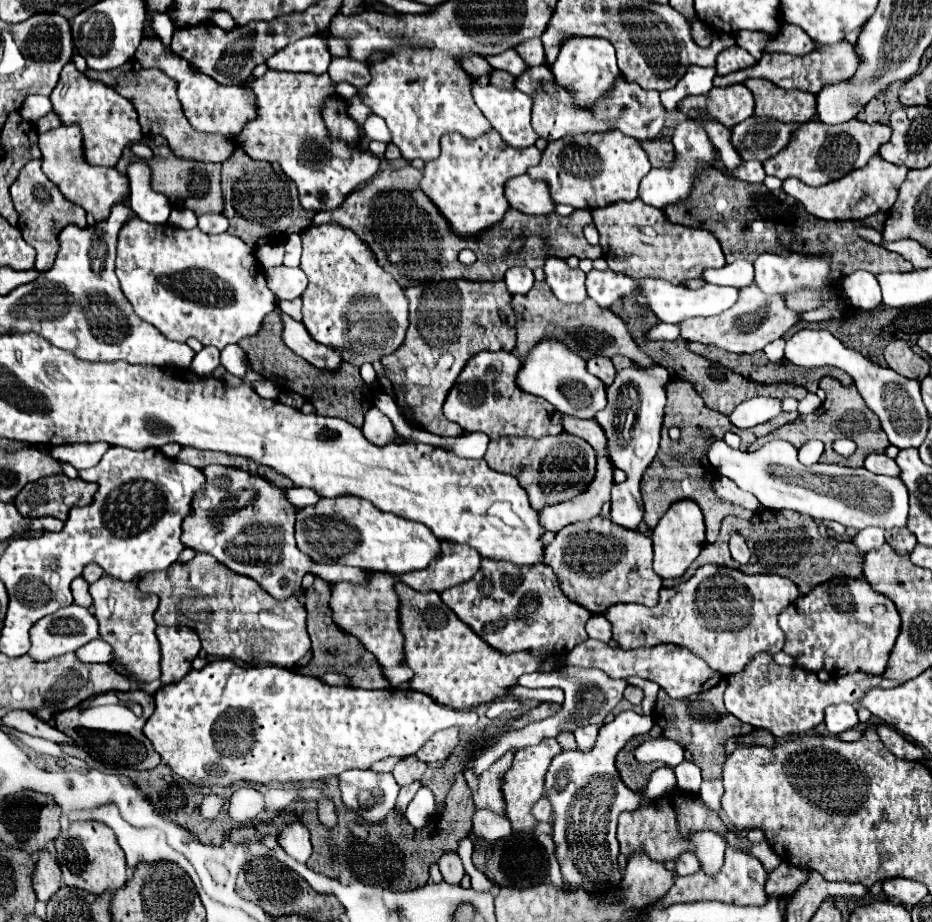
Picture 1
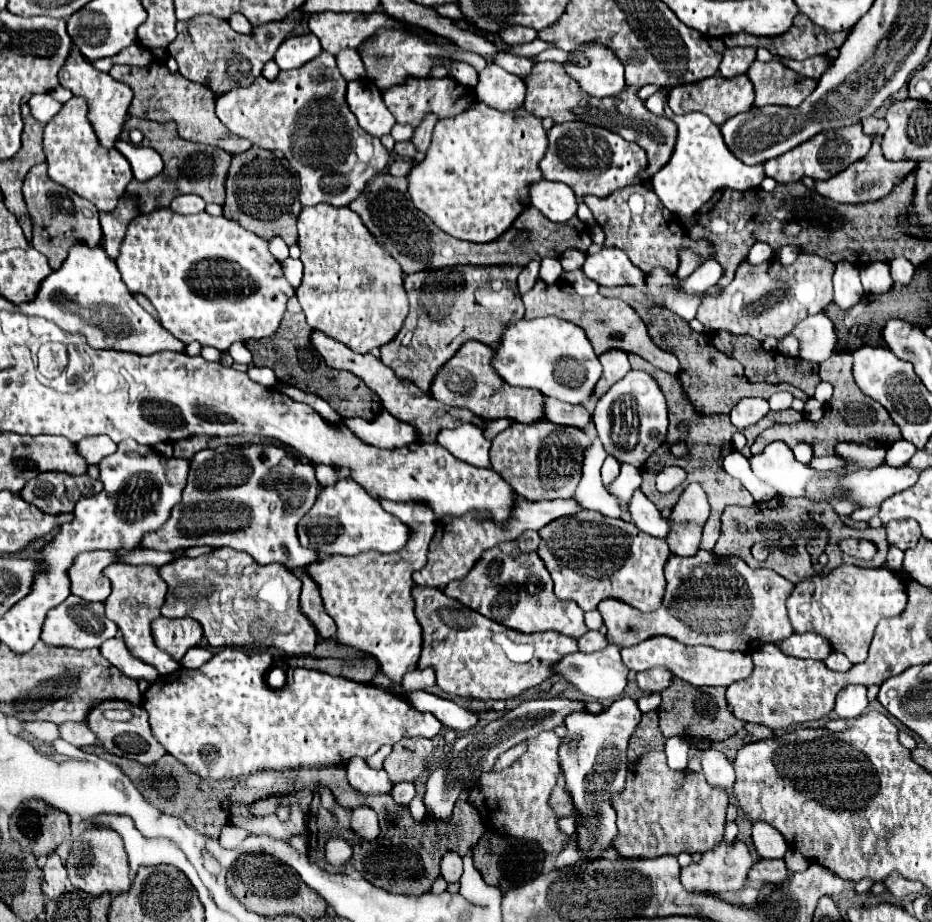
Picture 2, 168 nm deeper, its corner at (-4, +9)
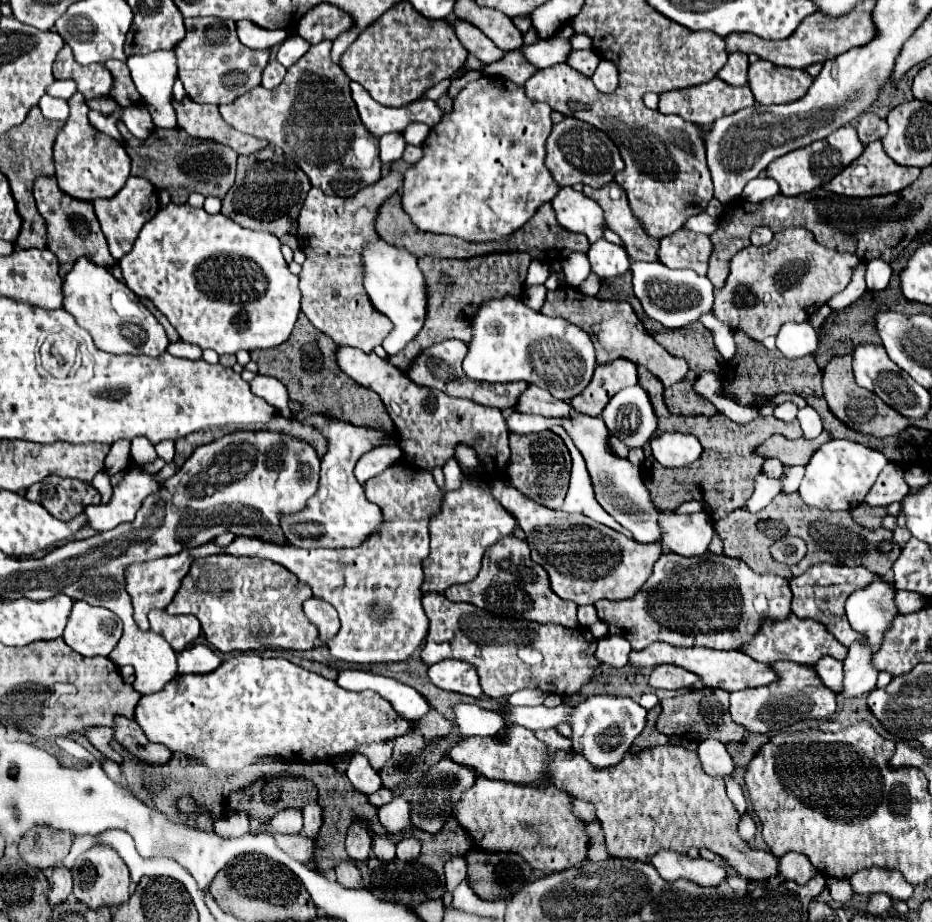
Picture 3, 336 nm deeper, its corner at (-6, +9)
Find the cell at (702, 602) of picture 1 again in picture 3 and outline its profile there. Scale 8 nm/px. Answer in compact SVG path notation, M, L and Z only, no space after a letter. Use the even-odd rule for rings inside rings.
M668 553L654 563L654 571L638 595L626 601L602 599L594 603L594 607L598 619L608 625L610 635L628 639L632 649L646 649L656 641L682 647L738 649L758 631L762 615L786 619L790 613L790 599L792 593L784 577L758 575L738 559L714 553L702 557ZM760 593L764 593L768 601L766 613L758 613L752 603Z

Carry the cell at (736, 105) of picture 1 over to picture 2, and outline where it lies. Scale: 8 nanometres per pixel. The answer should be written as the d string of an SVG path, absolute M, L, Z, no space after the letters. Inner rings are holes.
M714 75L714 77L706 77L702 81L696 81L696 83L684 83L684 85L672 87L668 105L676 115L684 115L690 111L702 111L716 125L722 125L726 119L730 119L738 113L750 111L750 107L754 105L754 87L746 75L738 75L738 77L730 77L730 79L724 79L722 75Z

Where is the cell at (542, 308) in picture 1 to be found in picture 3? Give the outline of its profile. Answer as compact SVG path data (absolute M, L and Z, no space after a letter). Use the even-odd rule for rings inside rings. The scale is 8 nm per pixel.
M558 287L556 291L548 291L542 313L548 315L548 317L562 317L562 319L570 321L572 325L578 325L582 331L586 331L590 335L594 347L596 347L596 363L598 365L604 365L604 363L610 363L610 361L622 357L622 359L628 359L628 361L632 361L636 365L648 367L648 371L654 377L658 377L664 383L664 387L670 387L670 385L682 381L686 371L688 371L688 365L686 365L686 361L682 357L670 355L664 347L660 347L646 333L644 325L640 323L634 309L626 301L600 301L596 297L582 295L576 287ZM608 333L618 333L620 337L626 337L626 339L620 339L620 345L624 345L624 347L614 347L614 351L604 349L598 335L608 335Z

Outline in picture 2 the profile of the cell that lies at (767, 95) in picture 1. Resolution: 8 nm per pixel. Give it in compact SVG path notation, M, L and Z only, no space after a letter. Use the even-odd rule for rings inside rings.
M772 59L768 63L754 61L746 75L754 85L756 107L764 105L798 107L816 89L814 79L796 75L794 71L786 69L778 59Z

